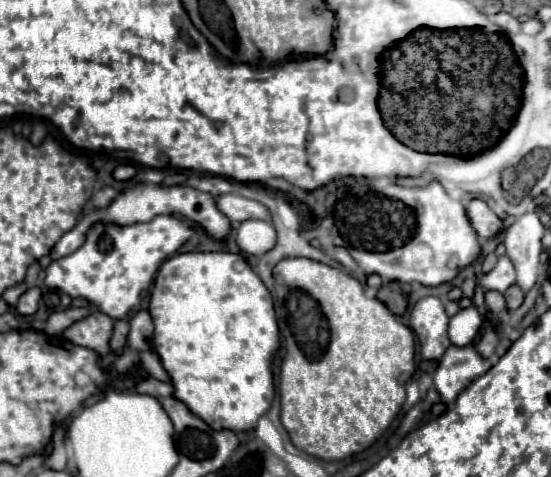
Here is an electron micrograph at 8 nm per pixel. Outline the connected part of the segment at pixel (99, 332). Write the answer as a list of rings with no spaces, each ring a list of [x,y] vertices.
[[[93,312],[91,316],[75,322],[63,332],[63,338],[97,352],[101,358],[109,354],[109,338],[113,332],[113,320],[107,314]]]

